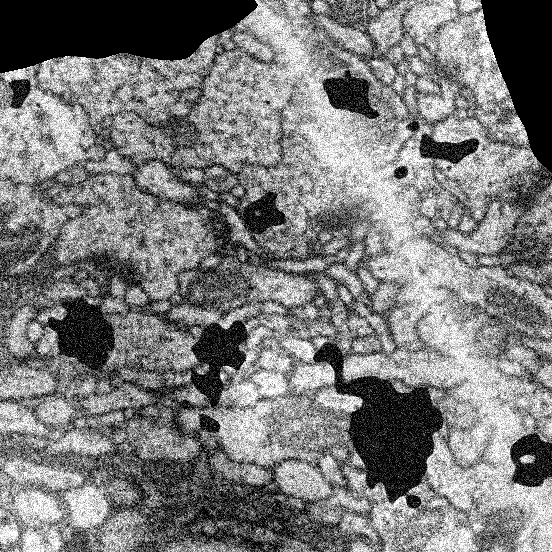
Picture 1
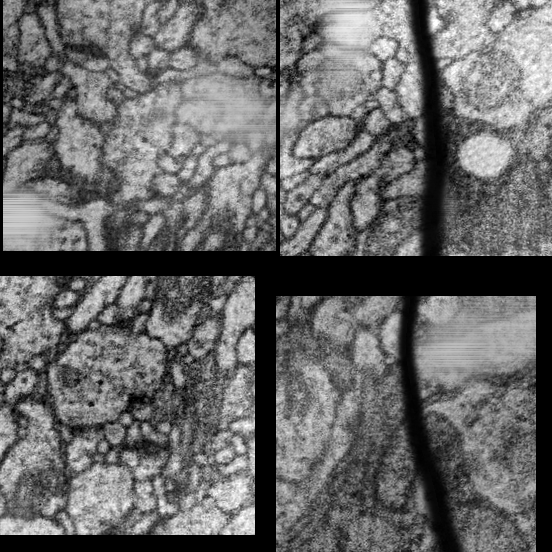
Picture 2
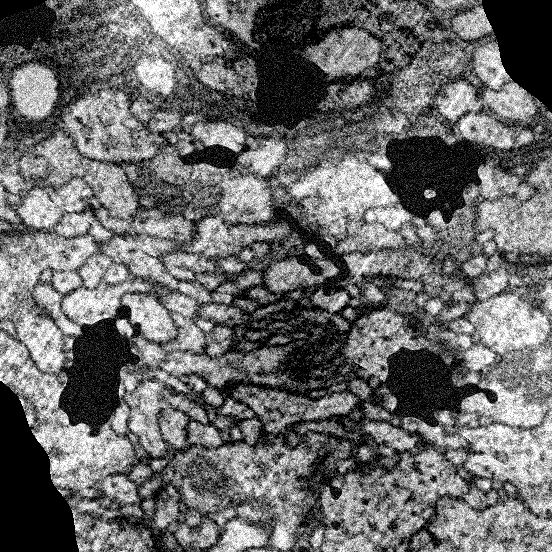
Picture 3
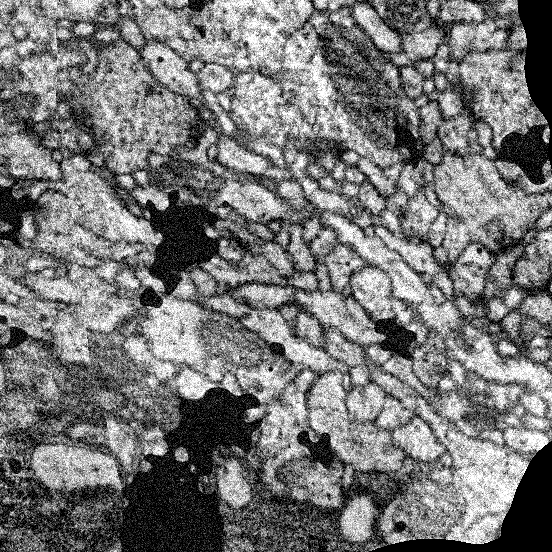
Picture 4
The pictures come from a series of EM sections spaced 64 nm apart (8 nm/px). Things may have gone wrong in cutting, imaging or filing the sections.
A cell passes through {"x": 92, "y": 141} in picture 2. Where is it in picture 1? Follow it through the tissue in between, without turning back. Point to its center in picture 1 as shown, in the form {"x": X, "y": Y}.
{"x": 385, "y": 30}

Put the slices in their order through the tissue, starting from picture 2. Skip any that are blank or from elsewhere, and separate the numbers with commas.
2, 3, 4, 1

